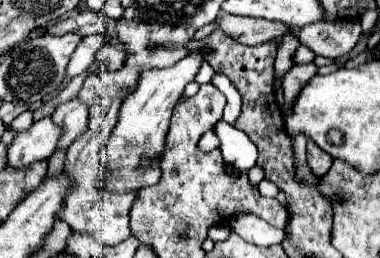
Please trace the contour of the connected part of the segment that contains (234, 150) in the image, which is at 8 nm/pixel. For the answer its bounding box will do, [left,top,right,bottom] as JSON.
[214,120,258,170]

